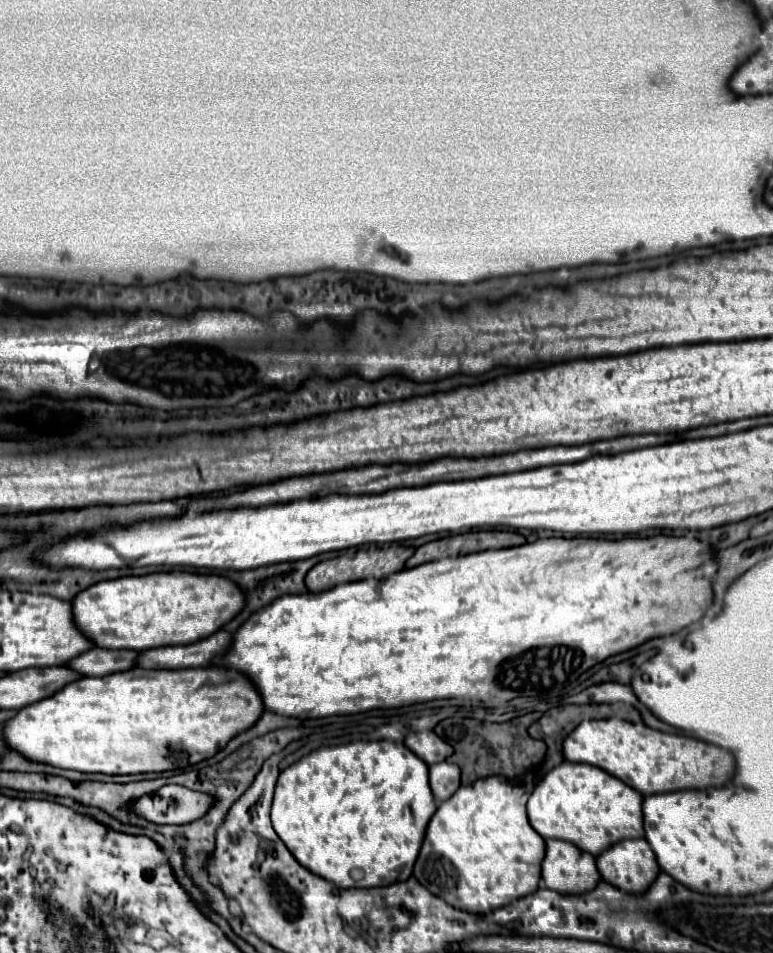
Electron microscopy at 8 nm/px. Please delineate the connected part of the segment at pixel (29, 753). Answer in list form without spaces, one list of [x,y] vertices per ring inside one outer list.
[[[217,667],[179,671],[129,669],[103,677],[81,677],[67,683],[55,695],[25,705],[15,717],[3,723],[3,739],[9,749],[21,753],[27,761],[59,769],[105,775],[163,773],[213,757],[231,737],[249,729],[261,713],[263,707],[257,691],[253,691],[241,675],[229,675],[229,671],[217,671]]]

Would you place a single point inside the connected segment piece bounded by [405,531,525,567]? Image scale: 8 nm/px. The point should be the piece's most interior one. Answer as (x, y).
(464, 543)

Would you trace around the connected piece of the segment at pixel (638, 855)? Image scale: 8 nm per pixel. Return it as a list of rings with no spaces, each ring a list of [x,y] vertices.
[[[623,839],[595,857],[597,869],[607,883],[623,891],[647,889],[659,873],[655,855],[645,839]]]

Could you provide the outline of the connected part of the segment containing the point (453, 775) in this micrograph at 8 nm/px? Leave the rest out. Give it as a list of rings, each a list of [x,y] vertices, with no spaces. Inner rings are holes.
[[[447,761],[429,765],[429,781],[431,781],[435,801],[439,805],[445,799],[449,799],[449,795],[453,795],[453,791],[457,791],[457,787],[461,785],[459,767],[455,763],[447,763]]]

